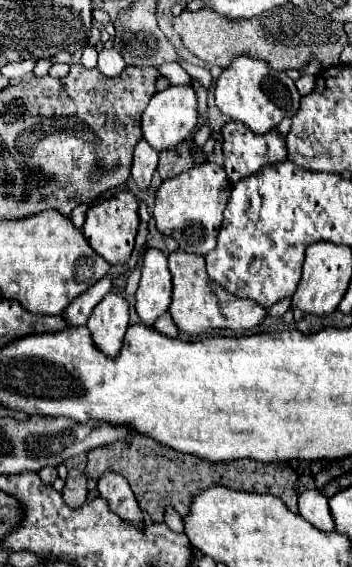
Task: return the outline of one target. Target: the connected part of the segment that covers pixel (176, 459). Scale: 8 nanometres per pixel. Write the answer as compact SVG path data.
M128 436L126 440L118 440L114 444L102 446L98 450L92 450L88 454L88 468L86 474L92 474L94 478L100 478L100 474L104 470L116 470L120 472L128 482L130 488L138 500L138 506L142 508L142 512L148 514L148 518L152 522L162 522L164 516L164 508L170 506L176 508L176 512L180 516L184 516L184 512L190 510L190 500L198 490L206 490L210 486L226 486L230 490L244 490L244 492L256 492L256 494L272 494L278 496L280 500L288 498L288 492L296 492L294 484L298 474L286 464L286 462L270 462L270 464L260 464L256 460L232 460L232 464L208 464L208 460L200 460L198 456L188 456L188 454L180 454L180 452L172 452L170 448L160 448L160 444L156 444L154 440L148 440L148 436Z

